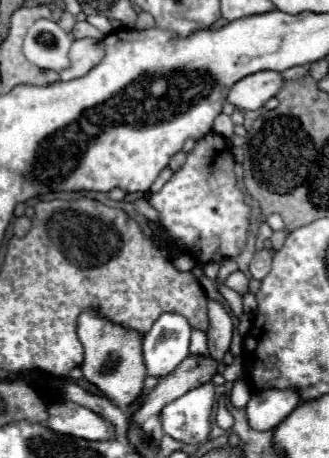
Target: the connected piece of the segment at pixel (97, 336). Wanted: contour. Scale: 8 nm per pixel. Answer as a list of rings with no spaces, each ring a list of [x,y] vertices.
[[[87,309],[79,315],[77,335],[85,347],[85,361],[81,365],[85,379],[97,385],[99,391],[103,391],[121,409],[139,399],[147,377],[147,367],[143,359],[143,335],[135,329],[127,329],[105,319],[95,309]]]

